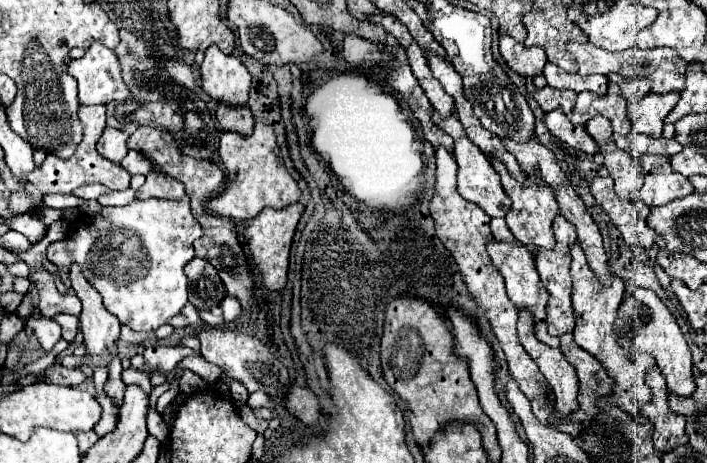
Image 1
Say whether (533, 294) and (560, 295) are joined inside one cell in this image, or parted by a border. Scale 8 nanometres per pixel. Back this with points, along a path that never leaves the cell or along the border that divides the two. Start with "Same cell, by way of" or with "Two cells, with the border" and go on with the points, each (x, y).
Two cells, with the border (534, 255), (539, 278), (550, 296), (546, 307), (545, 322), (549, 334), (559, 337)

